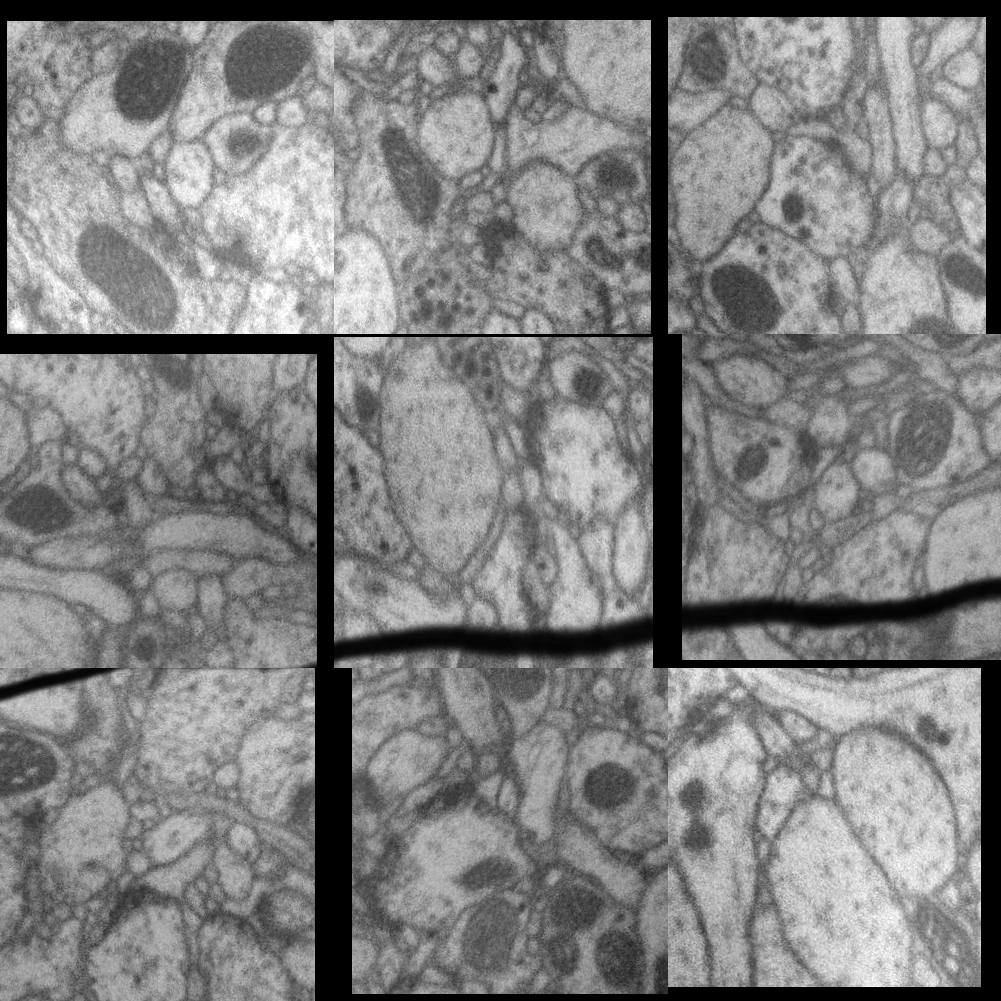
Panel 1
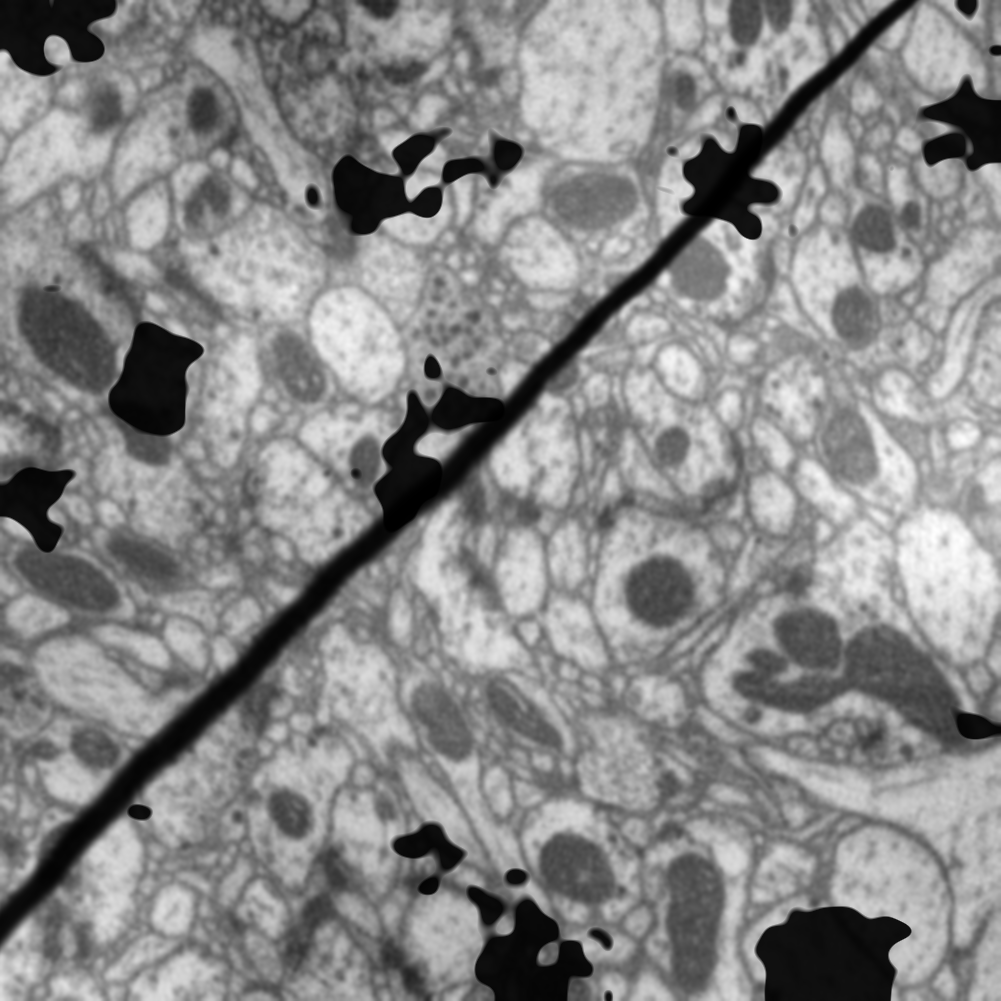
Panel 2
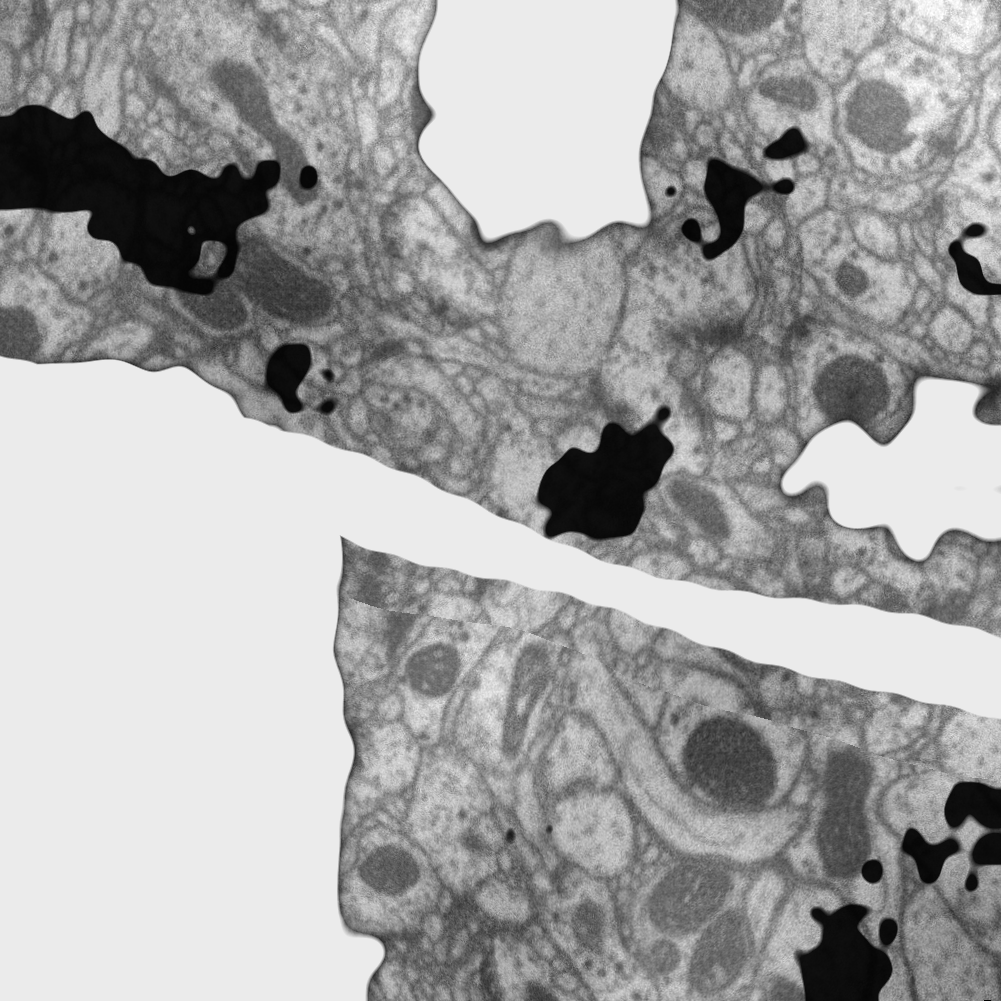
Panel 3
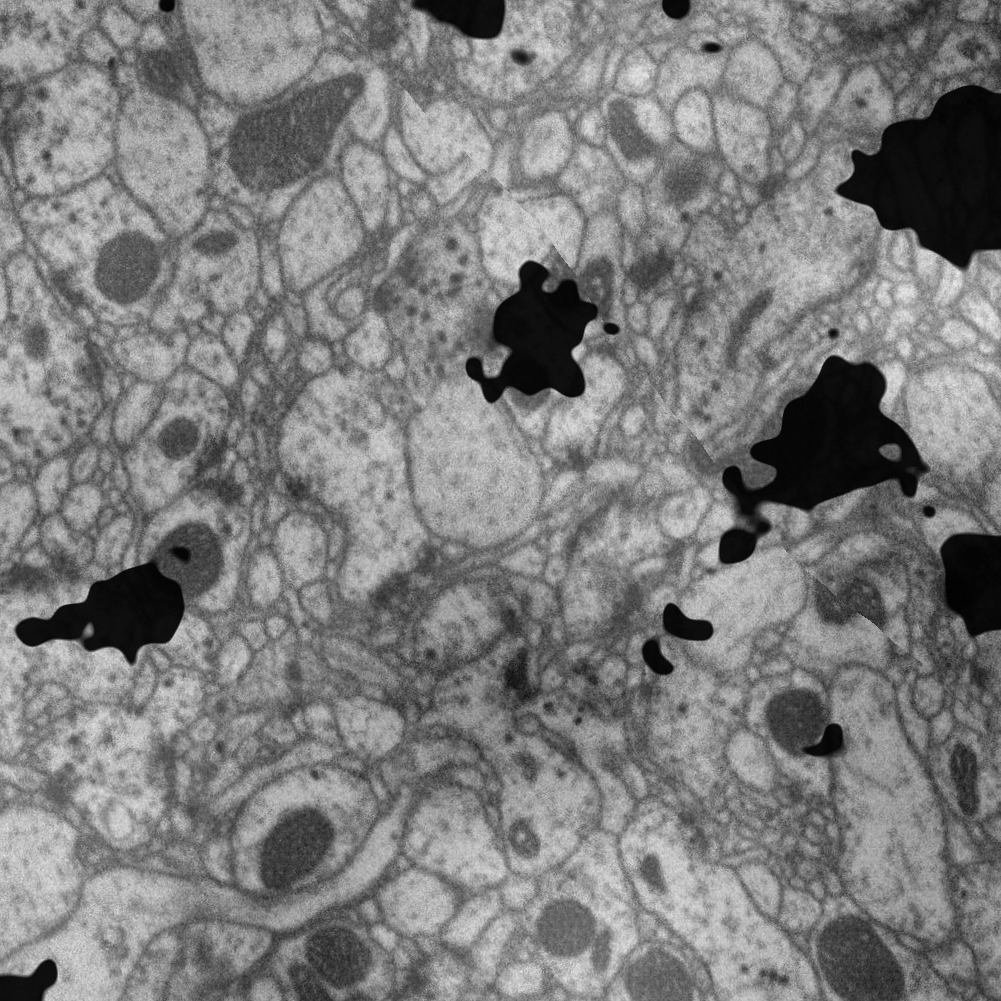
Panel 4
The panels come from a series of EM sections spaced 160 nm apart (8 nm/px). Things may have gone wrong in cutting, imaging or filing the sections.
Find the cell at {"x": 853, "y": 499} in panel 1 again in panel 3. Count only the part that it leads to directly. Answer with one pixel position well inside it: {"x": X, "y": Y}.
{"x": 951, "y": 330}

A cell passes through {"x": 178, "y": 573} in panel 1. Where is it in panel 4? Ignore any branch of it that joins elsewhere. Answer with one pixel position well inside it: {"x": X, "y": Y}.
{"x": 721, "y": 520}

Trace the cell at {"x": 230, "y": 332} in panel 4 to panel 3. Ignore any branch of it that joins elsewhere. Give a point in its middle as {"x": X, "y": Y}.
{"x": 779, "y": 169}

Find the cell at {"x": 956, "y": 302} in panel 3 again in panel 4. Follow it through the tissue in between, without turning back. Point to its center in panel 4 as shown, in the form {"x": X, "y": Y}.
{"x": 55, "y": 478}

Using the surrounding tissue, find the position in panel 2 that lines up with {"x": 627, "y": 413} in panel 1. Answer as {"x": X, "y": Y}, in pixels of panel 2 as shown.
{"x": 587, "y": 394}

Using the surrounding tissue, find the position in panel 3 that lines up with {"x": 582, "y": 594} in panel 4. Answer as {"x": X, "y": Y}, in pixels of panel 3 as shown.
{"x": 450, "y": 433}

